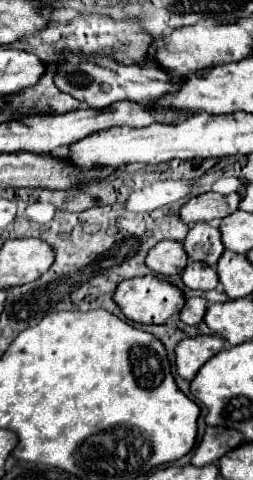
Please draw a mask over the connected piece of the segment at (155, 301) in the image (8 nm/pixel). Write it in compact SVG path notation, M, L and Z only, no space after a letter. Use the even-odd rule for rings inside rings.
M145 275L121 281L115 289L113 301L129 321L141 325L163 325L169 317L179 313L185 297L175 285Z

